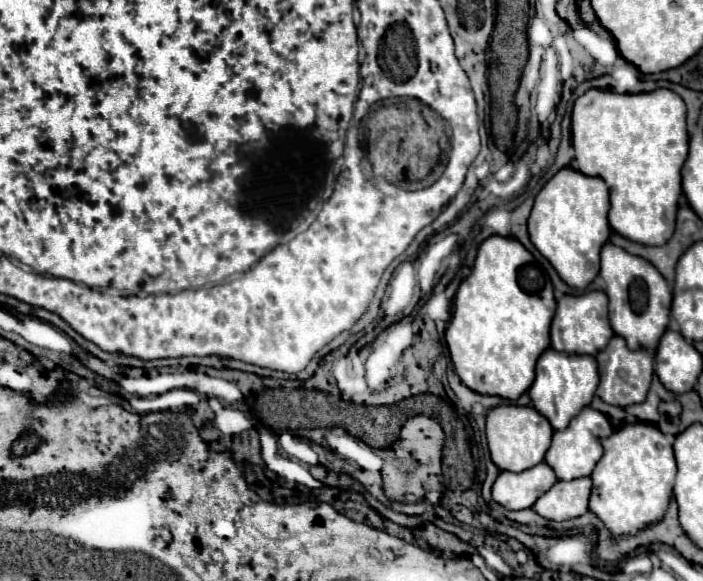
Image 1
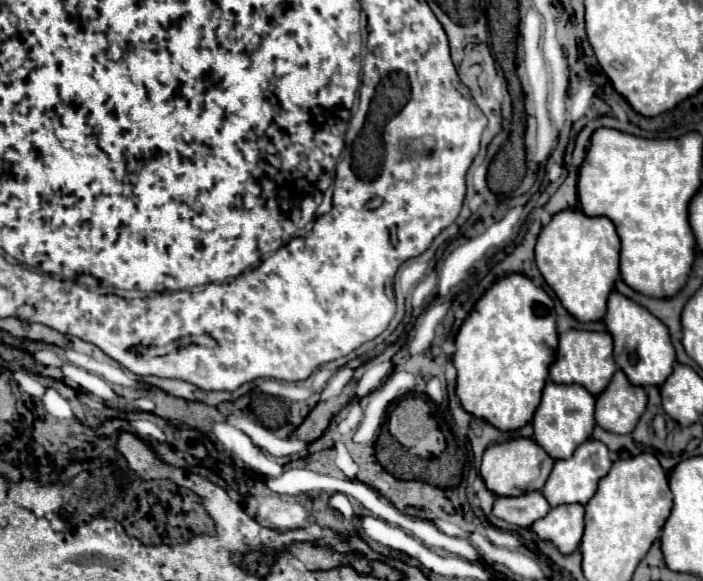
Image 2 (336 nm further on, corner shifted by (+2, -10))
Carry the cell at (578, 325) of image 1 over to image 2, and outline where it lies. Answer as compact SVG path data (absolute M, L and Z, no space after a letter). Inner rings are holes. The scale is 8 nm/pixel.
M567 330L559 336L557 360L551 366L551 380L557 384L579 384L589 390L593 396L601 394L615 374L617 364L613 360L613 340L607 332L585 332L585 330Z

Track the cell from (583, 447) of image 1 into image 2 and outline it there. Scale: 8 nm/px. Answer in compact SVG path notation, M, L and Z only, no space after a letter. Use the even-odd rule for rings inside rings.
M587 440L583 442L573 458L569 460L557 460L541 494L547 498L547 502L555 508L555 506L561 506L561 504L587 504L593 494L597 492L597 482L609 472L611 464L613 464L613 458L609 458L609 448L603 444L603 442L597 442L597 440Z

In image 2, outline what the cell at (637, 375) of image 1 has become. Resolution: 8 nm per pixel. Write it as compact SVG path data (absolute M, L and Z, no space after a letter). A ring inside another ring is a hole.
M617 370L605 392L597 396L595 420L603 430L615 434L629 434L645 412L645 404L645 390L639 386L631 386L625 374Z

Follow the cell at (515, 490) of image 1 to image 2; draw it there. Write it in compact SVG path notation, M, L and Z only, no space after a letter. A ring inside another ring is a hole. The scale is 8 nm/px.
M541 492L497 498L497 502L493 506L493 514L497 518L501 518L509 524L515 524L519 528L529 528L533 522L545 518L549 510L551 510L551 506L543 498Z

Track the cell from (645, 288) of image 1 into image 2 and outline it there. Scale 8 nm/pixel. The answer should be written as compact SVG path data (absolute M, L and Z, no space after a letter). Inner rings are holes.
M613 292L607 302L607 314L605 314L605 326L615 342L615 362L625 372L629 382L633 386L661 386L667 376L673 372L675 364L675 350L669 340L667 326L653 318L649 310L641 308L633 300L625 298L619 292Z

